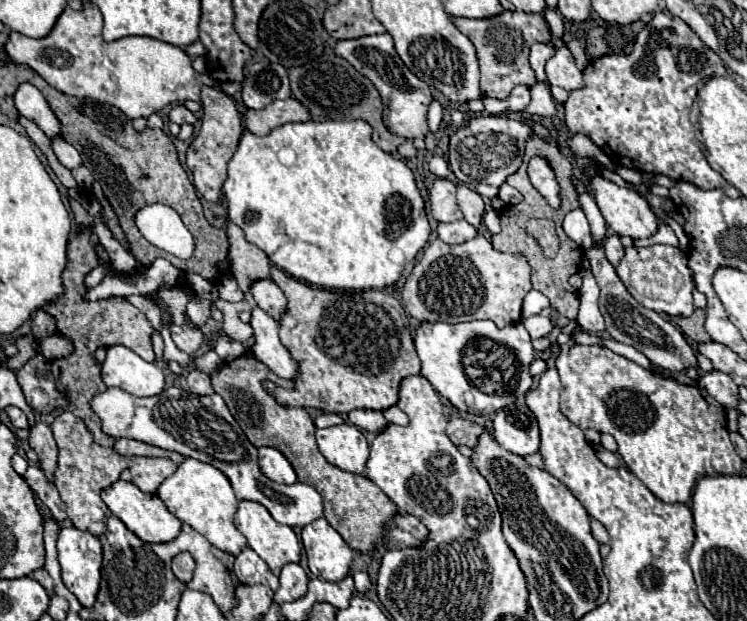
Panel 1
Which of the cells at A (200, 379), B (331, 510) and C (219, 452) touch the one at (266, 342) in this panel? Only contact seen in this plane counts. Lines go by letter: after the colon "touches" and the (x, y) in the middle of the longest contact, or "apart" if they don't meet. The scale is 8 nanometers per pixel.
A: apart
B: touches (264, 364)
C: apart

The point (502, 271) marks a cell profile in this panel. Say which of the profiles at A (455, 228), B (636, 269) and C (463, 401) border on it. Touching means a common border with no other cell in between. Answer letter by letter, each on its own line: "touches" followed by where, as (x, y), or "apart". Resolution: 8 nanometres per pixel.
A: touches (456, 244)
B: apart
C: touches (470, 321)

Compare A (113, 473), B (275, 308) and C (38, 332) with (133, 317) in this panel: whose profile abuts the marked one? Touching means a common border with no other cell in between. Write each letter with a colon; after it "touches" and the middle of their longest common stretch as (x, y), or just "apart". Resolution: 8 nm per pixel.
A: touches (85, 427)
B: apart
C: touches (53, 317)

